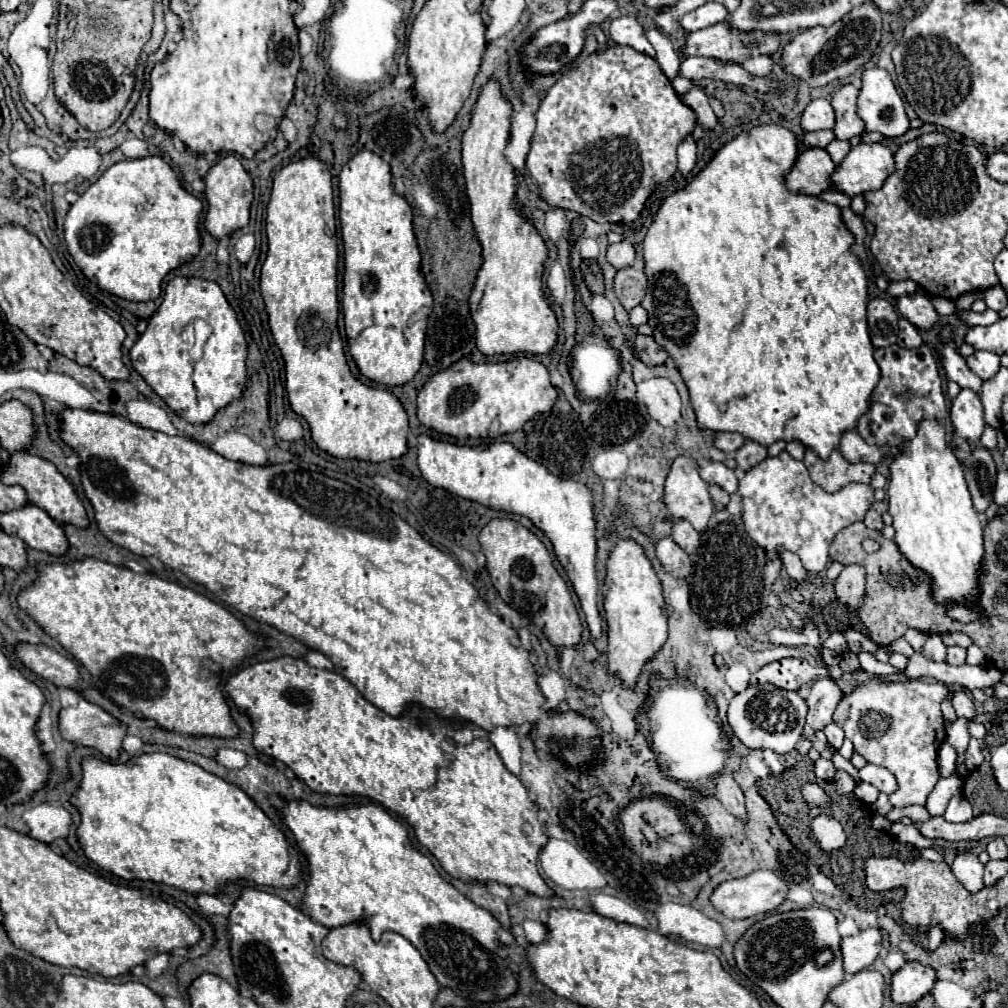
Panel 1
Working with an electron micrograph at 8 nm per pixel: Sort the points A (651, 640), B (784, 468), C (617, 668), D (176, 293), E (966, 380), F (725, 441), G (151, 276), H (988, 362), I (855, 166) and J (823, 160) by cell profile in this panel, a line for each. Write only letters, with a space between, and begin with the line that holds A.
A C
B
D
E
F
G
H
I
J

